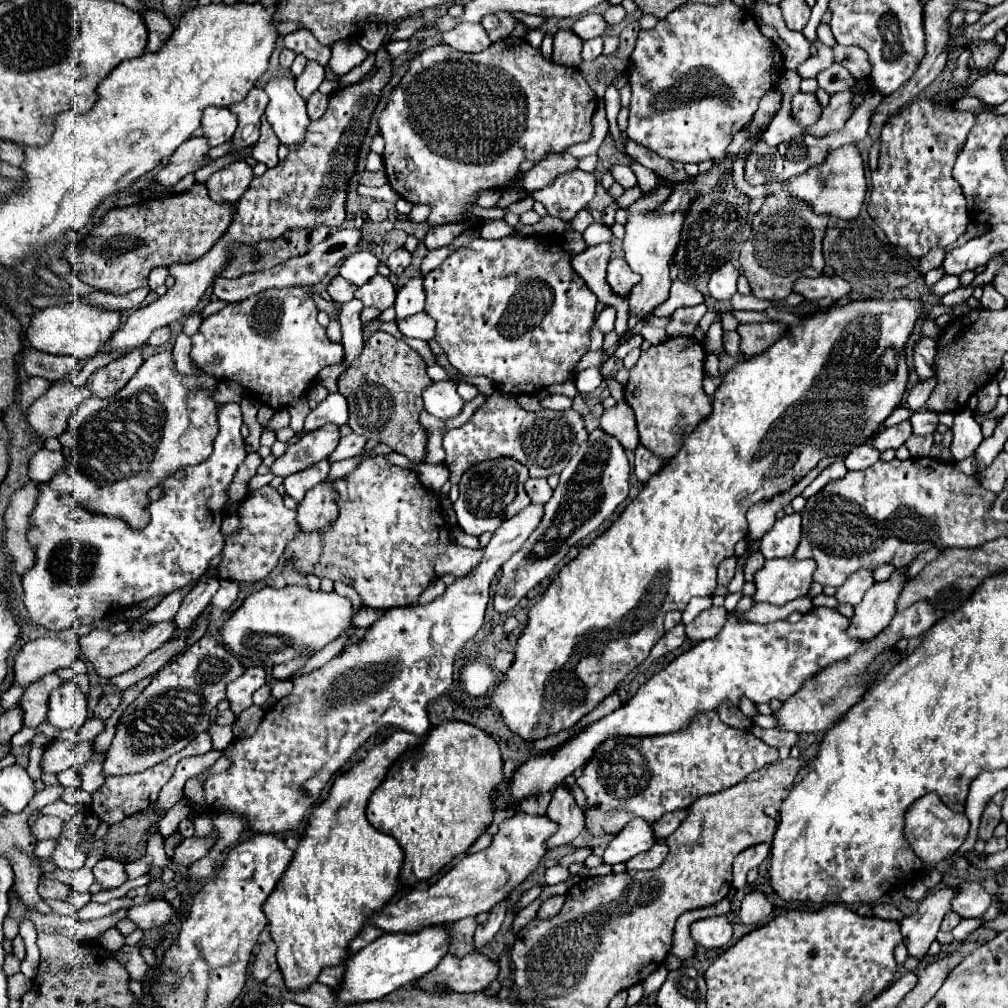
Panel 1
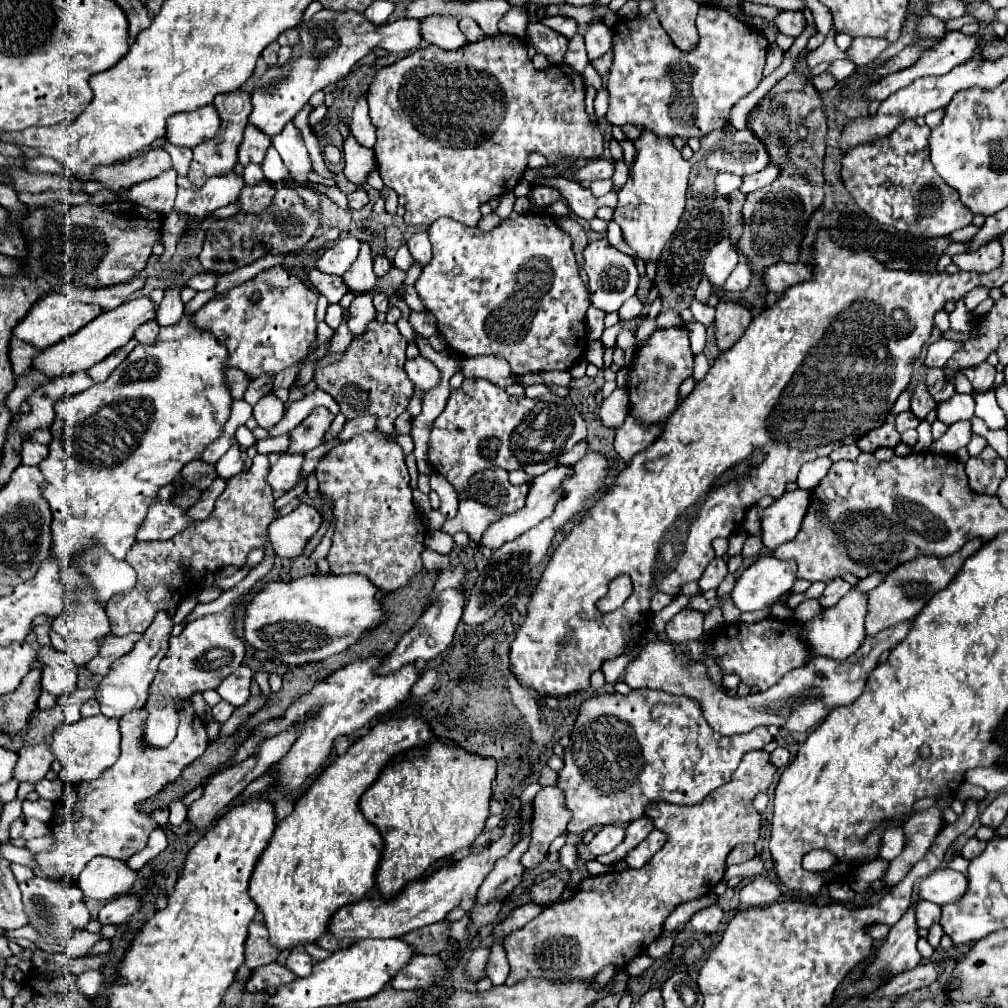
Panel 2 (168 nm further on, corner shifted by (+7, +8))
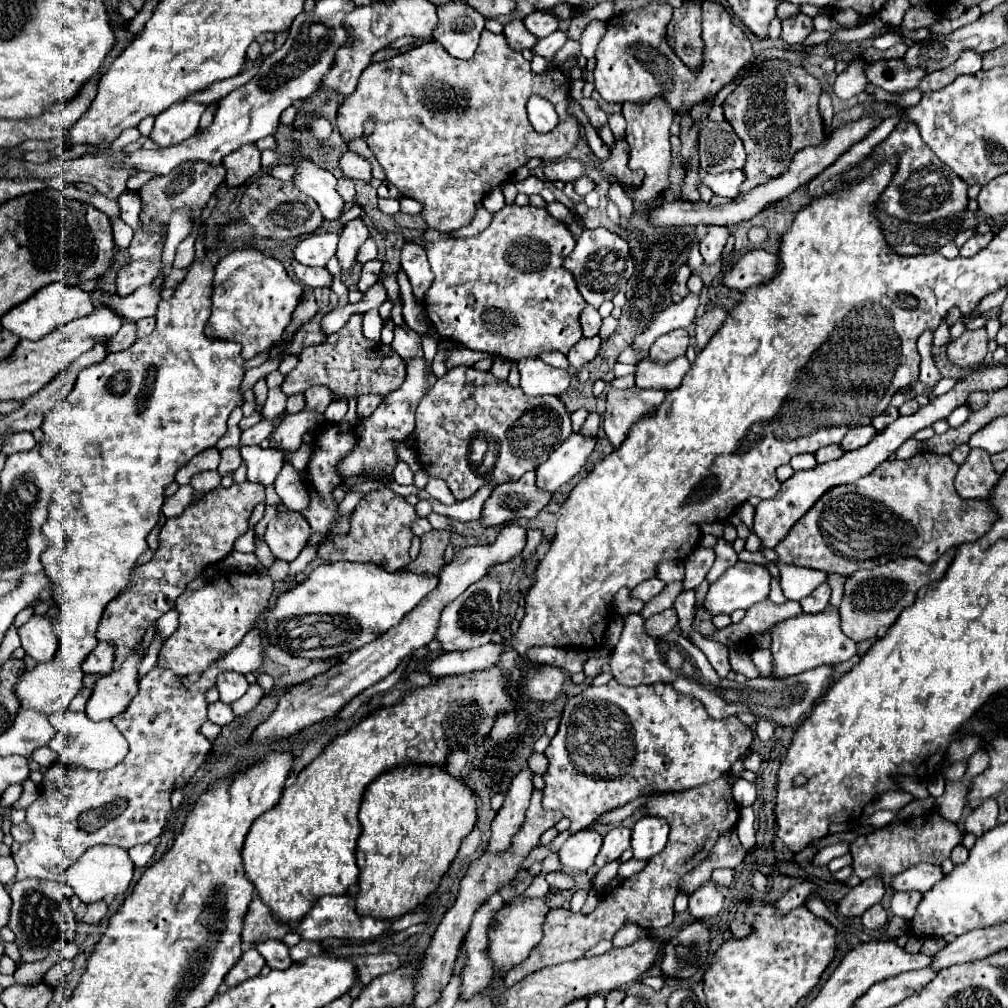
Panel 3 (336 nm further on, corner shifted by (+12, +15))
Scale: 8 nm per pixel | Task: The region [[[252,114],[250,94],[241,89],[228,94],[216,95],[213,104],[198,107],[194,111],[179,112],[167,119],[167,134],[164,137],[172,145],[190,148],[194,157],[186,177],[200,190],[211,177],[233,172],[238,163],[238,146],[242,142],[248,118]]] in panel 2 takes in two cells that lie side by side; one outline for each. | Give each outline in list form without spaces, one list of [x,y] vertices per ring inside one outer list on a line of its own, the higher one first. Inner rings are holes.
[[[241,89],[228,94],[216,95],[213,104],[221,119],[220,130],[212,139],[205,141],[201,145],[196,145],[192,149],[194,157],[190,163],[190,171],[186,175],[190,183],[194,185],[194,189],[197,190],[200,190],[211,177],[224,176],[234,171],[236,163],[238,163],[238,146],[242,142],[248,118],[252,114],[250,94],[241,91]]]
[[[214,104],[194,111],[179,112],[167,119],[164,137],[172,145],[193,149],[217,135],[221,119]]]

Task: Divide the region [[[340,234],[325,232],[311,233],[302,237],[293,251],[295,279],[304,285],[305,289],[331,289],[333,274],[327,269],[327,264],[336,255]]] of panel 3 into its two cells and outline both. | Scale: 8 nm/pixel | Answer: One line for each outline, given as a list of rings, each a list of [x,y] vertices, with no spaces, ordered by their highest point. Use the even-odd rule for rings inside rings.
[[[311,233],[302,237],[293,251],[294,261],[309,267],[326,267],[336,255],[340,234]]]
[[[294,261],[292,262],[292,268],[295,279],[301,283],[301,285],[304,285],[305,289],[331,289],[333,274],[329,272],[327,267],[309,267]]]

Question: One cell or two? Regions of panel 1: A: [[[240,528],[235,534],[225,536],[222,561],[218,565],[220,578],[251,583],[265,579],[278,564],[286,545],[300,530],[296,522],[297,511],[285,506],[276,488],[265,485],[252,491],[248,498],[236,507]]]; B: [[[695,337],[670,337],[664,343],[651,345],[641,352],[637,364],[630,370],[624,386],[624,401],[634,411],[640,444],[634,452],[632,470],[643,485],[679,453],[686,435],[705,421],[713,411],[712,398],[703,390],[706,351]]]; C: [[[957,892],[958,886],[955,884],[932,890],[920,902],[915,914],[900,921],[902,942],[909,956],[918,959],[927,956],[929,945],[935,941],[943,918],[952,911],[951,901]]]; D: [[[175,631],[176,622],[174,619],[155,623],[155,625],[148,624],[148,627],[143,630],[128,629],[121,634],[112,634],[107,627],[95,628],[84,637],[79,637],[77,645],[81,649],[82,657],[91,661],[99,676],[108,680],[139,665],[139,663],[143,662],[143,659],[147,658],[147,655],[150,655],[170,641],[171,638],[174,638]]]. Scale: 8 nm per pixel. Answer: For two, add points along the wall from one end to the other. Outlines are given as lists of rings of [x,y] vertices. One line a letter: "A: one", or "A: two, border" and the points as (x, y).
A: one
B: two, border (640, 444), (642, 443), (665, 461)
C: one
D: one

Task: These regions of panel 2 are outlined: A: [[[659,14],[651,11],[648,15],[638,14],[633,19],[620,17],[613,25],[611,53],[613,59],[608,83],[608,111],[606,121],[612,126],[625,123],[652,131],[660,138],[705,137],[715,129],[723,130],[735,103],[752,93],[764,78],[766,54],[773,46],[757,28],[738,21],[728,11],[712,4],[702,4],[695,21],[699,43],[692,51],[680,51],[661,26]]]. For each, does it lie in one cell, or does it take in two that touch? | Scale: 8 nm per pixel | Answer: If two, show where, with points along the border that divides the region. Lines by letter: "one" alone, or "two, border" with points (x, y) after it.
A: one

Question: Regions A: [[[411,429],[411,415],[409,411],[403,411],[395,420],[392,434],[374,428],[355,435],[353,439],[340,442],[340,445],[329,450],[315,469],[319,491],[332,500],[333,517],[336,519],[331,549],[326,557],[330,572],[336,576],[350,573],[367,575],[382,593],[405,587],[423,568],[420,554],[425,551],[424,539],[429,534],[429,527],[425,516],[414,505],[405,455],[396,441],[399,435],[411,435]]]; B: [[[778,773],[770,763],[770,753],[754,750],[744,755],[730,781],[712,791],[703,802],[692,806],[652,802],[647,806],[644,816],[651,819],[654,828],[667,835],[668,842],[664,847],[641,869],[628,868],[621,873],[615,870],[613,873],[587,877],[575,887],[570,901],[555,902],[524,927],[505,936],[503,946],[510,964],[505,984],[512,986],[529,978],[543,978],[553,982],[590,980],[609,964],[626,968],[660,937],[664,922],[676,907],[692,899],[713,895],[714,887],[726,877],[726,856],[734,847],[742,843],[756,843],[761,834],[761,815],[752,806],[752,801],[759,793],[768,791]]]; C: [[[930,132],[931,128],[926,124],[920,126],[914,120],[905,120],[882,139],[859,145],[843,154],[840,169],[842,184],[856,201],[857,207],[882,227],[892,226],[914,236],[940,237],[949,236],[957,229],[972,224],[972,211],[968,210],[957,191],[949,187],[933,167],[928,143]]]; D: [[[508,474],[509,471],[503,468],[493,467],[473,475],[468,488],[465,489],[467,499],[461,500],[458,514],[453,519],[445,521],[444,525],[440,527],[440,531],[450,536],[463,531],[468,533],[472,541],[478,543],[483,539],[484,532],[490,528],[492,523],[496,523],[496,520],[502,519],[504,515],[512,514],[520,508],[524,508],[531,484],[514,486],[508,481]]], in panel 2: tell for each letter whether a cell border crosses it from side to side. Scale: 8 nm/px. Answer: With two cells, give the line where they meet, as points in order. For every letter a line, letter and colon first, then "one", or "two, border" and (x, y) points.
A: one
B: one
C: one
D: one

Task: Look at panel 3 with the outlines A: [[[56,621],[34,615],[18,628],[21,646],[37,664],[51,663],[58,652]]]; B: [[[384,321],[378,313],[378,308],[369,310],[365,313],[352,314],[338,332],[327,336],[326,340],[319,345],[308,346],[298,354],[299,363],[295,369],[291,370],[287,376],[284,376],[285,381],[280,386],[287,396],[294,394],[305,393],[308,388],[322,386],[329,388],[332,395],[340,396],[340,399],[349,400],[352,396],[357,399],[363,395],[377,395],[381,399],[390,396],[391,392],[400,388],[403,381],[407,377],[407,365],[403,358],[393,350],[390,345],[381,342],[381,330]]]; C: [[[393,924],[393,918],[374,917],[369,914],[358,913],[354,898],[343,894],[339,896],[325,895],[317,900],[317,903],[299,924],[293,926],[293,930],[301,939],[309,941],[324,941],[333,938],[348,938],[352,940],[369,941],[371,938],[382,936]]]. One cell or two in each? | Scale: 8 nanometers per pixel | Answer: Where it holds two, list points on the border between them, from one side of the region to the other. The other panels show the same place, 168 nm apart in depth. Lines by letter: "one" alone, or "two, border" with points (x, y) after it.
A: one
B: two, border (363, 313), (362, 333), (368, 339), (379, 341)
C: one

